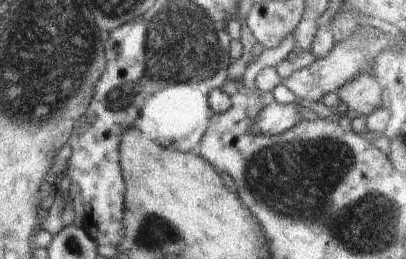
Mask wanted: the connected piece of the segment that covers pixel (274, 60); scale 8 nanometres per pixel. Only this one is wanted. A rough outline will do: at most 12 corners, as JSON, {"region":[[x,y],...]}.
{"region":[[294,34],[275,48],[264,48],[241,77],[246,88],[257,90],[255,78],[275,68],[295,47]]}

